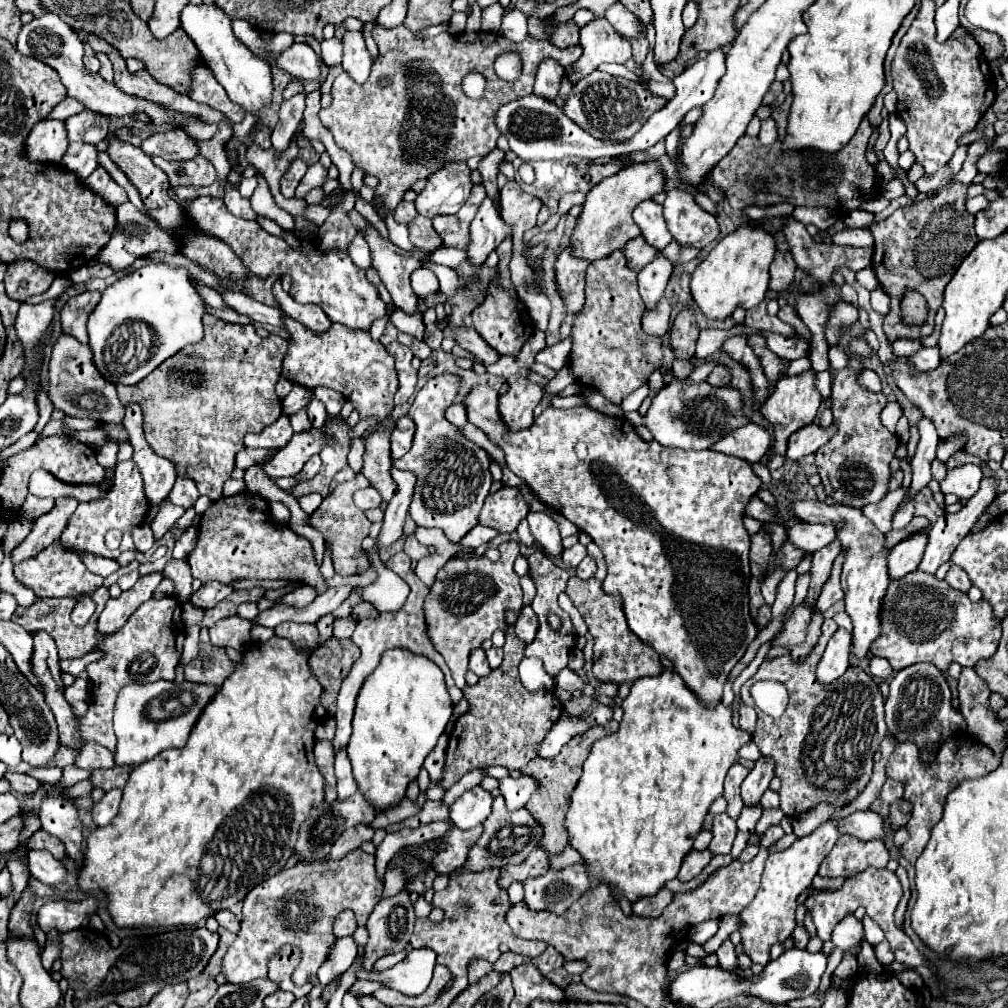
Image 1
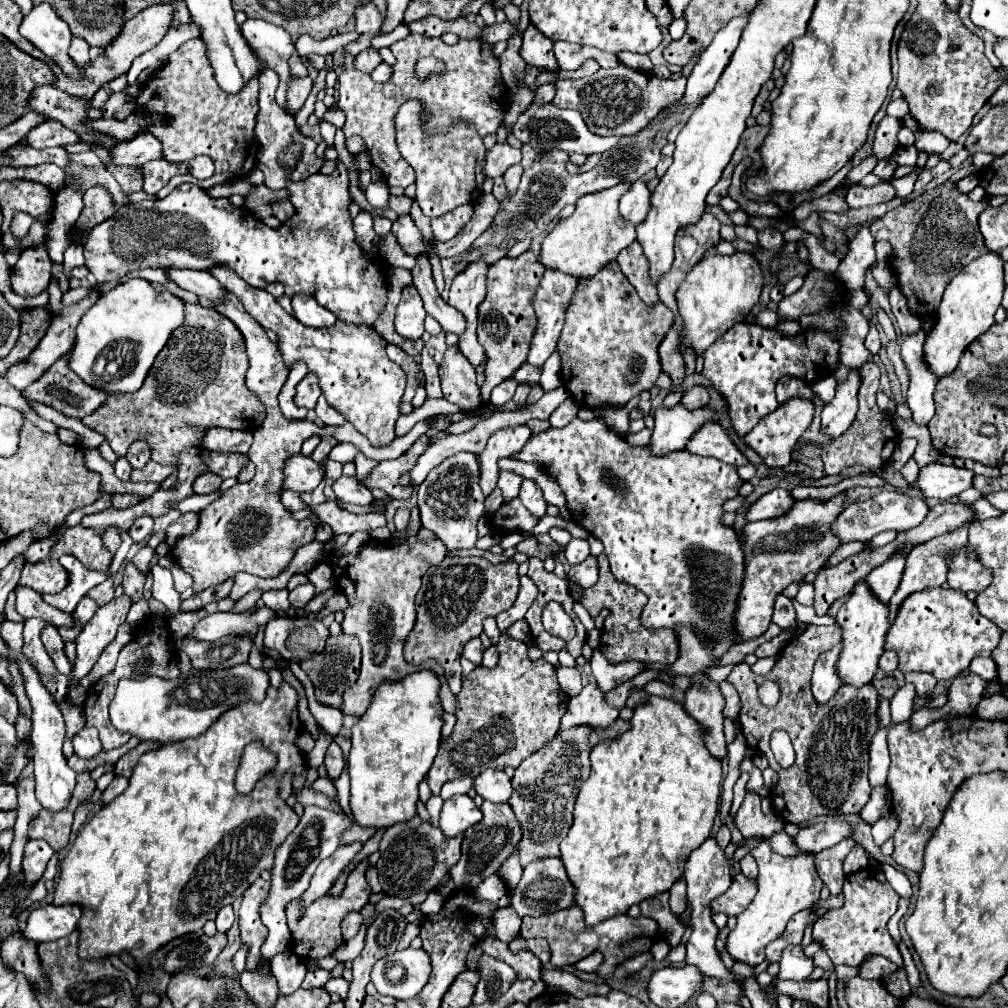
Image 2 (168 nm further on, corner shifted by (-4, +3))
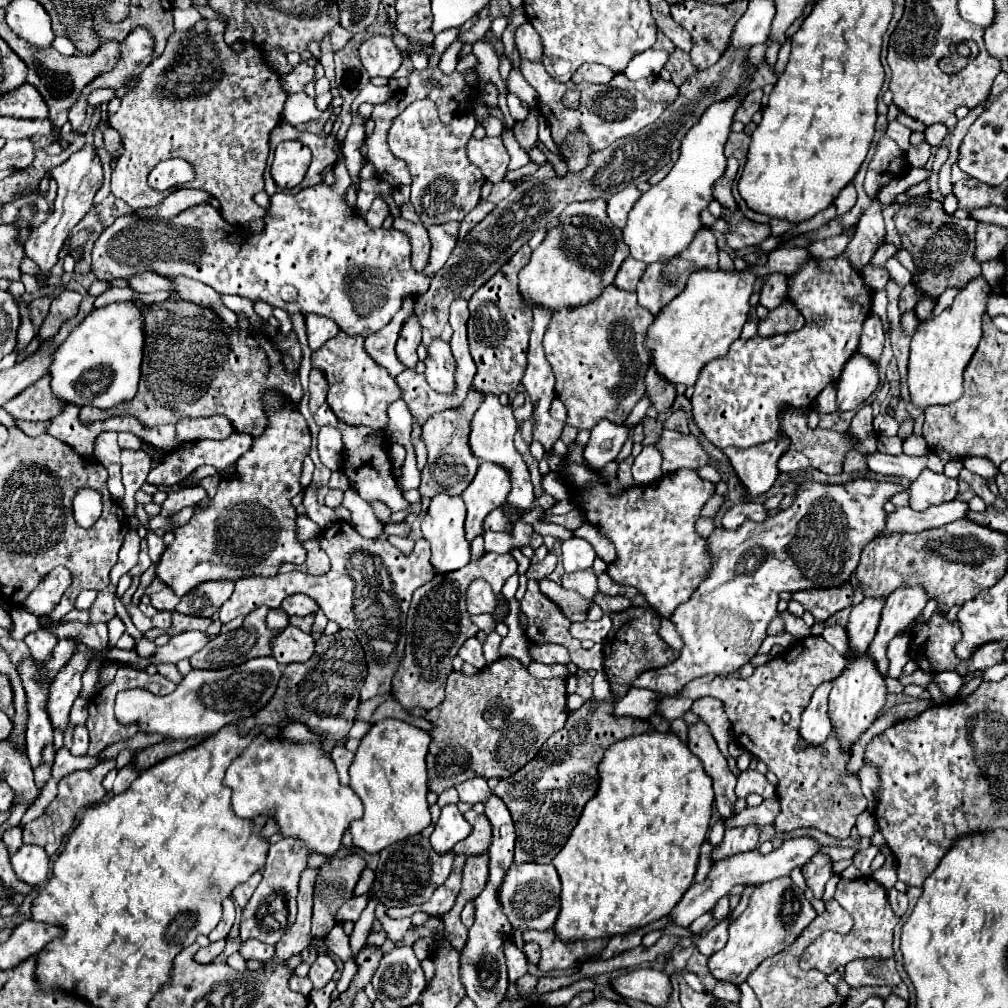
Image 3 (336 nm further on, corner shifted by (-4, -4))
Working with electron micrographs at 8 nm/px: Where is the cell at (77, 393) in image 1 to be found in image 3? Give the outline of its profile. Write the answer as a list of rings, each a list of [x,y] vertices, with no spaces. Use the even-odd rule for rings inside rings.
[[[50,375],[38,379],[32,387],[24,389],[20,395],[10,399],[4,409],[14,419],[24,421],[50,421],[66,407],[66,401],[58,399],[50,387]]]

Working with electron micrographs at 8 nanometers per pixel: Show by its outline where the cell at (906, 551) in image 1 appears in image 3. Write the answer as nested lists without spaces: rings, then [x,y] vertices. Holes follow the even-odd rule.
[[[865,597],[852,607],[846,631],[850,641],[850,653],[862,655],[875,637],[886,598]]]

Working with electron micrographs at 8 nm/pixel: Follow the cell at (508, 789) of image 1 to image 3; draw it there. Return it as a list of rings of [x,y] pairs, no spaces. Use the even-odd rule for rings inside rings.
[[[476,777],[476,779],[468,779],[464,783],[458,783],[456,791],[462,801],[472,803],[472,805],[486,801],[492,795],[492,791],[488,789],[488,781],[484,777]]]

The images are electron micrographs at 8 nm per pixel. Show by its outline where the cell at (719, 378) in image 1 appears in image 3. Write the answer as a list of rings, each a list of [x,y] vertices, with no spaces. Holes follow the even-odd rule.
[[[676,409],[664,423],[664,429],[676,429],[680,433],[690,431],[688,429],[688,421],[690,421],[690,413],[686,413],[684,409]]]

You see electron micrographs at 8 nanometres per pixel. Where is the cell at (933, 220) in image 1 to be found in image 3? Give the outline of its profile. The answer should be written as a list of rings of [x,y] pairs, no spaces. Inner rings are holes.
[[[930,199],[924,203],[908,203],[894,215],[896,231],[902,239],[902,249],[906,249],[916,265],[916,275],[912,283],[922,291],[922,295],[938,299],[950,287],[962,287],[968,279],[980,275],[982,267],[974,257],[976,245],[974,235],[978,221],[972,217],[958,219],[952,213],[946,213],[942,201]]]

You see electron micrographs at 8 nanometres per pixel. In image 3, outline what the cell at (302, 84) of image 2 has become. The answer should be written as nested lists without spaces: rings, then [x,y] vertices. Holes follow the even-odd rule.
[[[298,65],[294,71],[288,75],[282,75],[282,89],[290,93],[302,93],[304,87],[314,79],[314,69],[306,65]]]

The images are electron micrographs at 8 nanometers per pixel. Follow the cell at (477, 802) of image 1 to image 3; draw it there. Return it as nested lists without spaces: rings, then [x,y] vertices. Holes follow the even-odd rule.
[[[456,805],[442,807],[440,819],[434,827],[434,833],[430,835],[430,843],[436,851],[446,853],[450,851],[458,841],[466,839],[472,831],[472,825],[464,819],[464,815],[458,811]]]

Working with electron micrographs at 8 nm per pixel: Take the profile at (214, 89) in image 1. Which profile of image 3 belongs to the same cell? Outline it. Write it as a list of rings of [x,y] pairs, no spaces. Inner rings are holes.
[[[208,19],[198,21],[198,23],[196,23],[190,31],[186,31],[186,33],[174,31],[174,33],[170,35],[170,39],[168,39],[168,45],[166,45],[164,53],[162,53],[160,57],[156,57],[154,61],[150,61],[150,63],[144,67],[144,71],[142,71],[142,75],[140,75],[138,89],[132,91],[132,93],[126,93],[126,95],[122,97],[120,109],[118,109],[114,115],[108,117],[110,125],[120,133],[122,143],[124,143],[124,147],[126,147],[124,155],[118,159],[118,163],[116,163],[114,171],[112,171],[112,193],[114,193],[116,197],[124,199],[132,209],[150,209],[150,207],[156,207],[158,203],[162,203],[162,199],[168,197],[168,191],[152,191],[152,189],[148,187],[146,177],[148,177],[148,173],[150,173],[160,161],[168,161],[168,159],[174,159],[174,157],[182,157],[182,159],[190,161],[190,163],[196,167],[196,179],[194,179],[190,185],[184,185],[184,187],[200,189],[200,191],[206,191],[206,193],[210,193],[212,197],[216,197],[216,199],[220,201],[220,213],[224,213],[224,219],[226,219],[228,223],[232,223],[232,225],[248,225],[250,221],[266,219],[268,209],[256,205],[256,203],[254,203],[254,195],[262,189],[262,183],[264,183],[264,181],[262,181],[262,173],[264,173],[266,159],[268,159],[268,135],[270,135],[270,131],[278,125],[280,113],[282,113],[282,105],[284,105],[284,101],[286,101],[288,95],[284,93],[284,89],[282,89],[282,85],[280,85],[280,75],[274,73],[274,71],[266,65],[266,61],[262,59],[262,51],[260,51],[254,43],[248,43],[242,53],[234,53],[234,51],[230,51],[230,47],[228,47],[226,43],[216,43],[216,41],[222,41],[222,35],[224,35],[224,27],[214,27],[214,21],[208,21]]]

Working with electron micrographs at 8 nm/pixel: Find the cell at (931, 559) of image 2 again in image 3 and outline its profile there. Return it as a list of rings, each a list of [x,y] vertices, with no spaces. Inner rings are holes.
[[[914,585],[914,587],[898,587],[894,589],[884,605],[880,627],[876,631],[874,641],[868,647],[868,653],[872,659],[876,659],[876,665],[880,665],[882,675],[888,671],[888,643],[902,631],[908,629],[908,625],[918,617],[928,603],[928,593],[924,587]]]

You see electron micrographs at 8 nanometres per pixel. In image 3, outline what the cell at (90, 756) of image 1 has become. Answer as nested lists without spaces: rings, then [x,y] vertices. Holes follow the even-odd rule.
[[[78,725],[74,729],[74,741],[70,747],[72,755],[86,755],[88,753],[88,745],[90,745],[90,737],[88,737],[88,729],[84,725]]]

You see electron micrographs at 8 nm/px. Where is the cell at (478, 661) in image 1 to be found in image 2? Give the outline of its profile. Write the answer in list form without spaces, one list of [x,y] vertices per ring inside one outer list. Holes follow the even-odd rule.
[[[472,638],[472,640],[468,640],[468,644],[464,646],[464,650],[462,650],[462,656],[464,656],[464,658],[468,658],[470,662],[474,662],[476,666],[480,666],[482,652],[484,652],[484,646],[482,646],[480,638]]]

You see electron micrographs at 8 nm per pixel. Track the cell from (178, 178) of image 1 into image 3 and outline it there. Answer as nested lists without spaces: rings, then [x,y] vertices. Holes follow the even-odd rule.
[[[170,159],[154,167],[154,171],[148,175],[148,185],[156,191],[168,191],[192,181],[194,177],[196,177],[196,171],[188,161]]]

